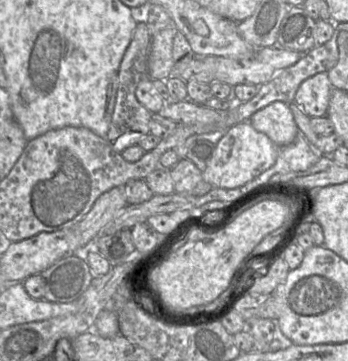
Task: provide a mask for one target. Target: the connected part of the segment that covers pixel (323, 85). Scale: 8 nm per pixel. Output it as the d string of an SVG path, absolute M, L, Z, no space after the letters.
M318 73L301 83L294 103L310 118L324 117L327 114L331 82L327 73Z

